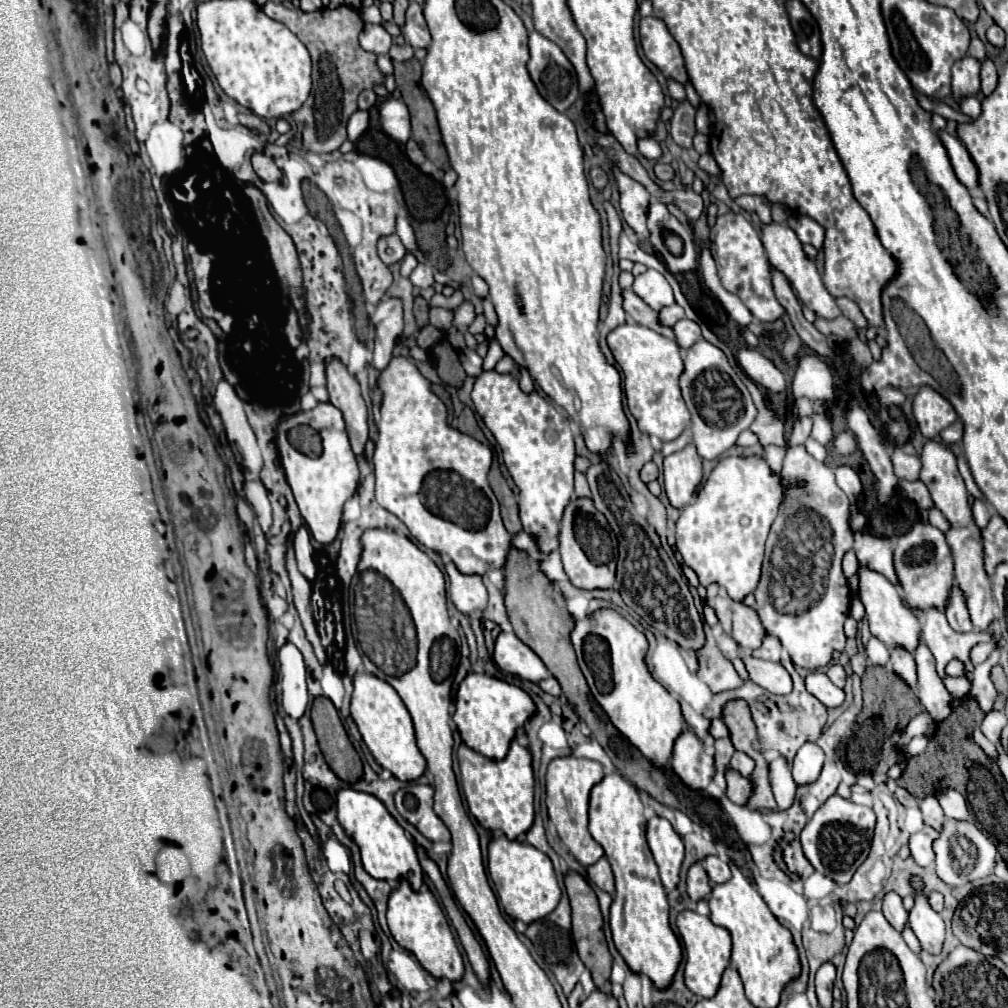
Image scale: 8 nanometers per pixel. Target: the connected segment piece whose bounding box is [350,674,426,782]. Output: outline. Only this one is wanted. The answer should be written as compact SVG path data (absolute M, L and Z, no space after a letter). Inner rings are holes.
M356 674L350 714L356 722L368 750L372 752L374 760L382 768L390 770L402 782L418 780L426 772L426 760L416 746L410 712L406 712L404 702L400 700L400 696L394 692L394 688L388 682L376 678L372 674Z

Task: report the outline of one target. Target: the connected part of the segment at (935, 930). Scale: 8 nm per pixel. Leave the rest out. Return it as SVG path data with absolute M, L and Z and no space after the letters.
M910 876L910 886L914 888L914 908L910 910L910 926L922 948L930 954L938 954L944 942L944 920L928 904L922 878Z

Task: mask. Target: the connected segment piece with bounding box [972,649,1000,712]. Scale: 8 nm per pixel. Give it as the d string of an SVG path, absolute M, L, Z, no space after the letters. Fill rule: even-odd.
M1000 649L994 650L986 662L978 664L974 668L974 680L972 680L972 696L978 700L982 712L990 712L994 698L996 698L996 688L990 680L990 668L998 664Z

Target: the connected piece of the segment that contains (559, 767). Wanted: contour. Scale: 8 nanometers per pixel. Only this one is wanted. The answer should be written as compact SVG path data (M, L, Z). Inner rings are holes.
M564 756L564 758L554 758L548 764L546 772L546 806L548 806L548 816L552 824L556 826L556 832L560 840L566 844L570 854L582 864L590 866L598 862L604 856L604 850L600 844L594 842L594 838L588 832L588 798L590 790L604 780L604 768L600 762L586 760L586 758L574 758L574 756Z

